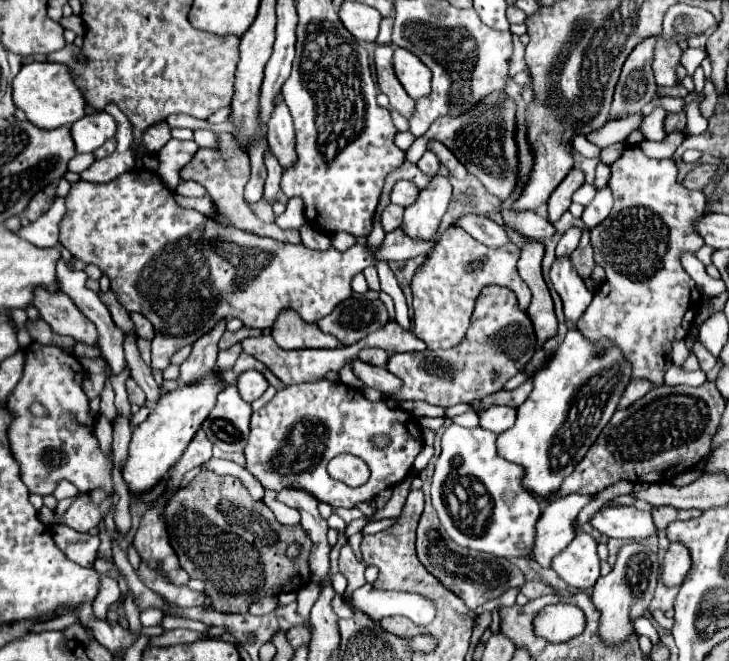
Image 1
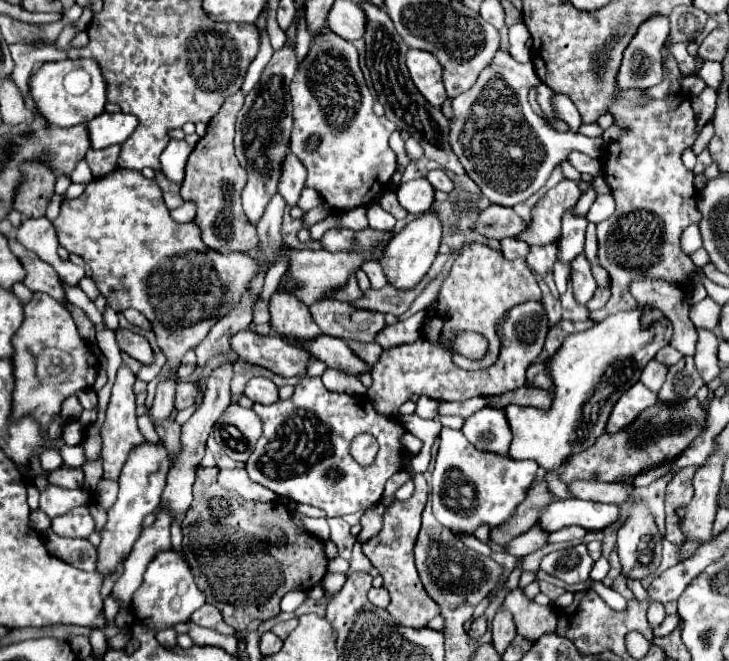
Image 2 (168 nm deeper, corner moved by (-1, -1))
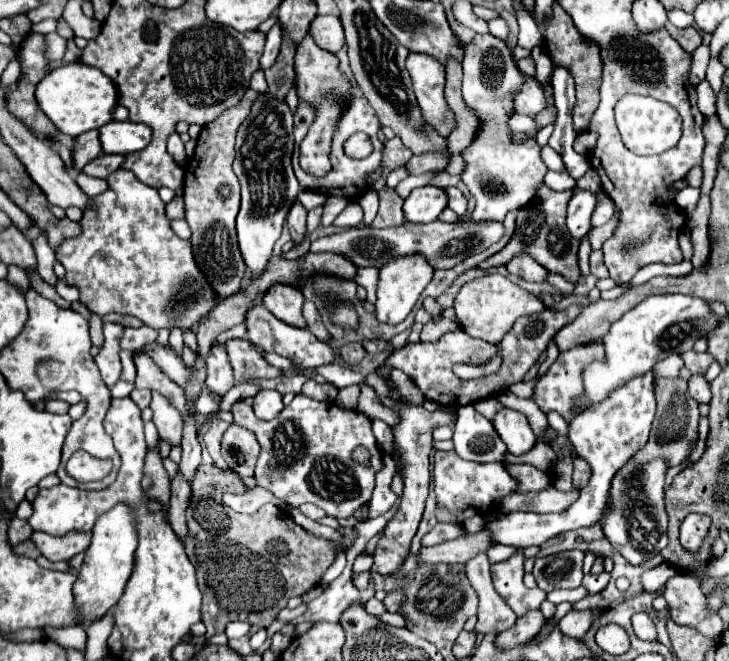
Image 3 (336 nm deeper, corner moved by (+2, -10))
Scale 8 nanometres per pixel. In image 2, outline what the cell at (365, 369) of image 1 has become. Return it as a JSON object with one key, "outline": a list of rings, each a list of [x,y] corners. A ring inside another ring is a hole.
{"outline":[[[321,334],[321,338],[313,338],[313,342],[305,342],[305,346],[301,348],[307,350],[311,358],[321,360],[329,368],[337,368],[345,374],[357,376],[361,372],[369,372],[365,362],[361,362],[361,358],[357,358],[353,350],[349,350],[347,342],[343,342],[341,338],[329,338]]]}

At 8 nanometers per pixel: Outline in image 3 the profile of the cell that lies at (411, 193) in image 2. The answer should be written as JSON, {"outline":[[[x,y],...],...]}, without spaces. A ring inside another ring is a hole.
{"outline":[[[426,185],[414,189],[404,199],[404,217],[412,223],[430,223],[436,221],[442,209],[446,207],[446,193],[438,187]]]}

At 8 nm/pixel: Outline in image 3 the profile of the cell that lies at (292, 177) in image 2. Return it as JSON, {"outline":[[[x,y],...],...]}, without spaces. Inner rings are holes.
{"outline":[[[296,199],[288,211],[288,217],[286,217],[286,225],[290,229],[290,235],[292,235],[292,241],[298,243],[302,241],[304,237],[304,231],[306,231],[306,209],[302,207],[302,203]]]}

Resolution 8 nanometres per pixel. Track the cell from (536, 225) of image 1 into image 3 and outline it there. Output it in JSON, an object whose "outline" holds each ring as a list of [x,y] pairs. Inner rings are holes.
{"outline":[[[464,219],[458,223],[442,223],[442,221],[432,221],[428,225],[416,225],[416,223],[404,223],[400,227],[390,227],[390,229],[374,229],[374,227],[352,227],[342,233],[334,233],[328,237],[320,237],[312,241],[310,251],[312,253],[338,253],[346,259],[350,259],[356,267],[382,267],[382,263],[406,255],[406,253],[424,253],[434,269],[448,269],[460,263],[460,259],[466,259],[474,253],[484,251],[486,247],[498,243],[504,235],[504,225],[500,221],[472,221]]]}

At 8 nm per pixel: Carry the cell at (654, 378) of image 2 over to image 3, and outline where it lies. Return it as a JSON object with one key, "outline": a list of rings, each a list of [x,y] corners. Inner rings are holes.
{"outline":[[[670,355],[670,357],[666,357],[666,359],[662,359],[662,361],[658,361],[654,365],[652,375],[654,375],[654,379],[660,379],[660,377],[676,377],[682,365],[684,363],[682,363],[680,355]]]}

